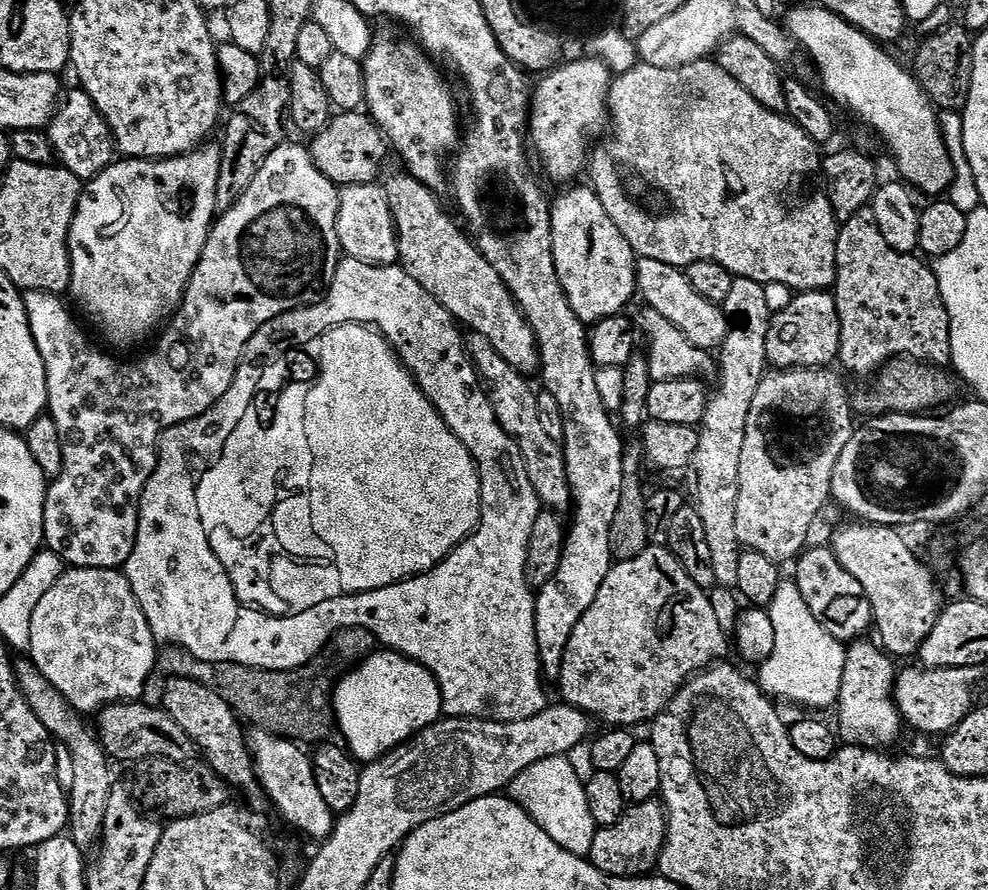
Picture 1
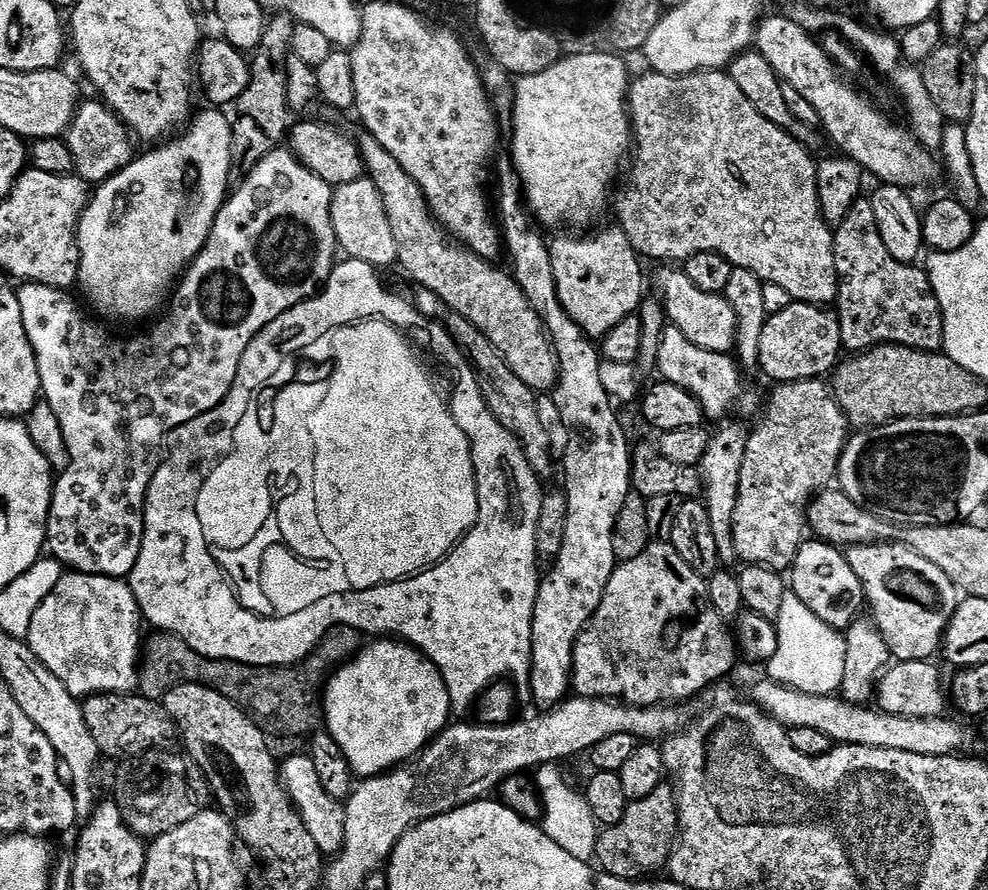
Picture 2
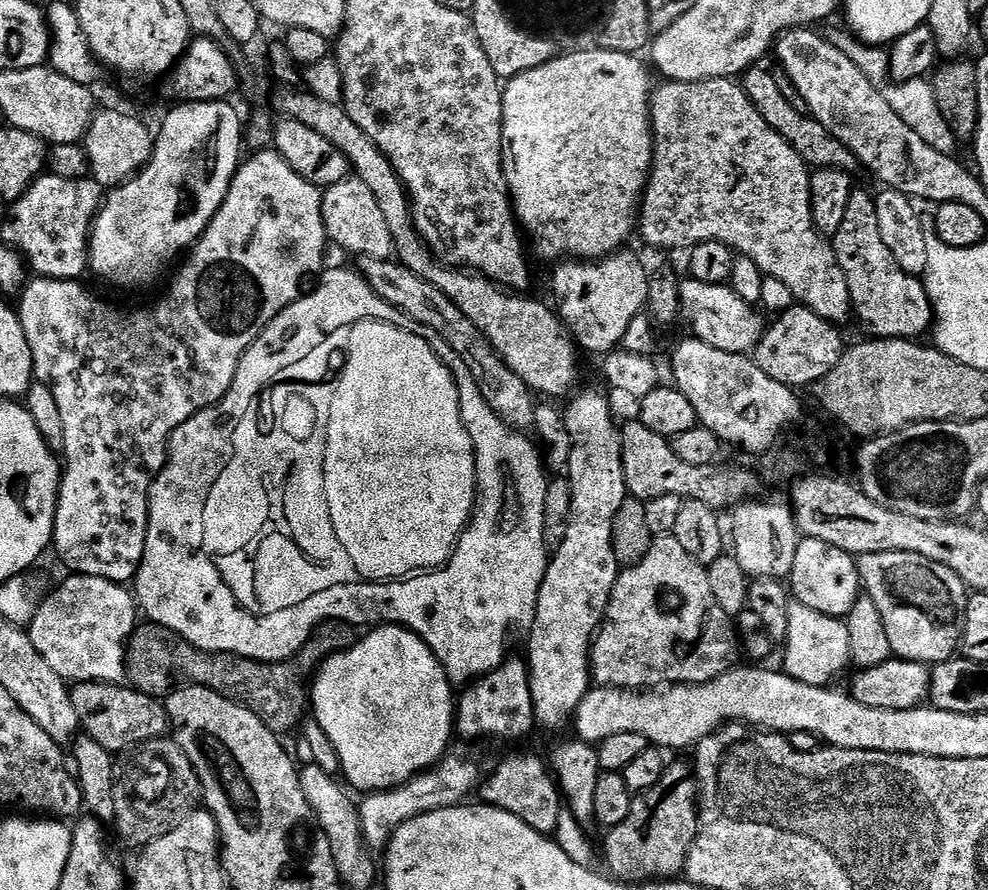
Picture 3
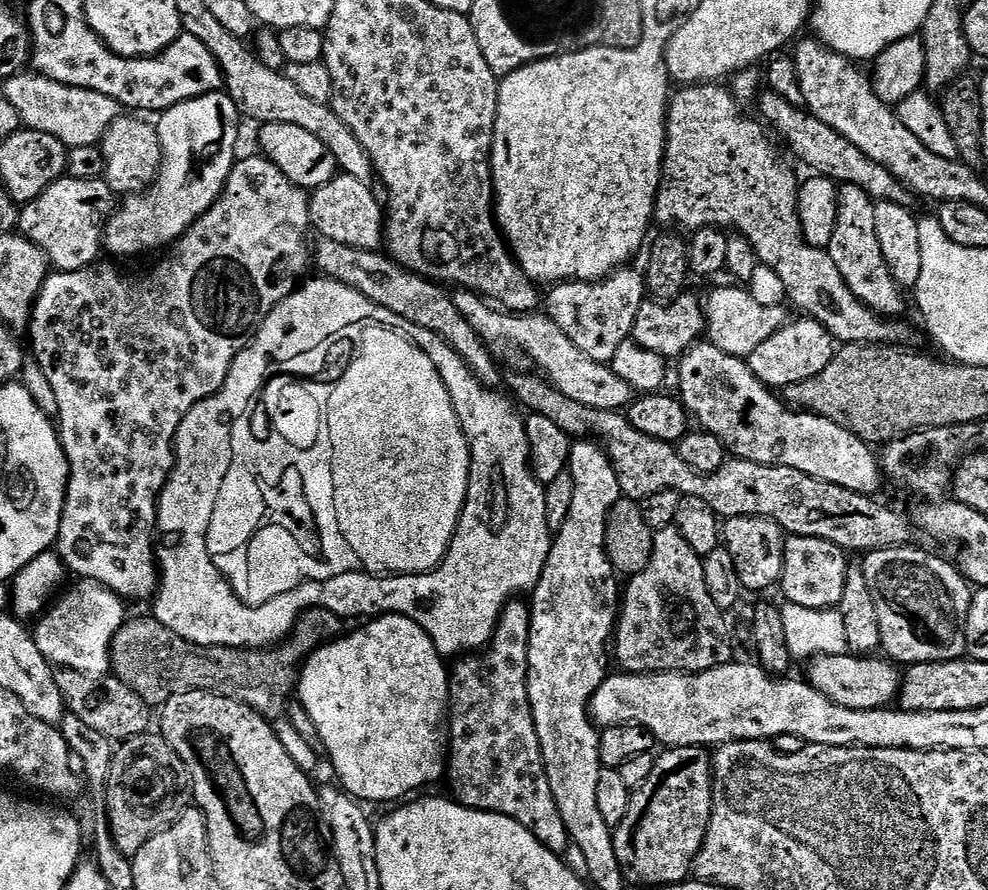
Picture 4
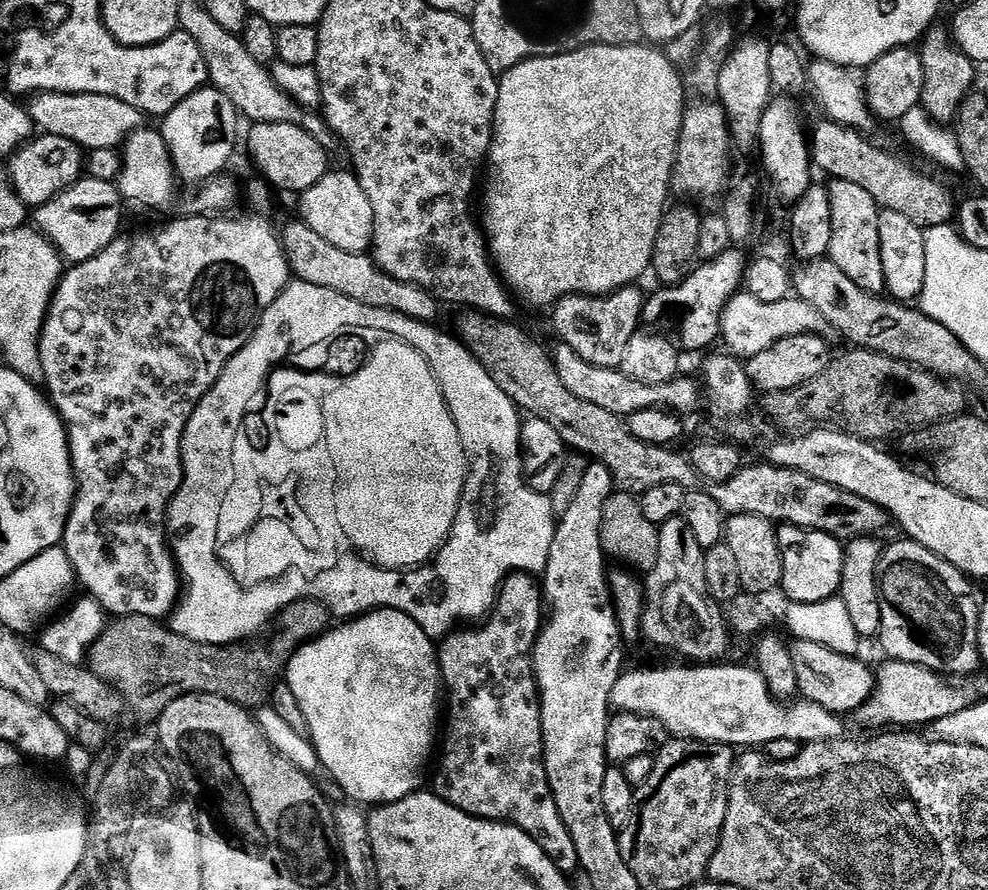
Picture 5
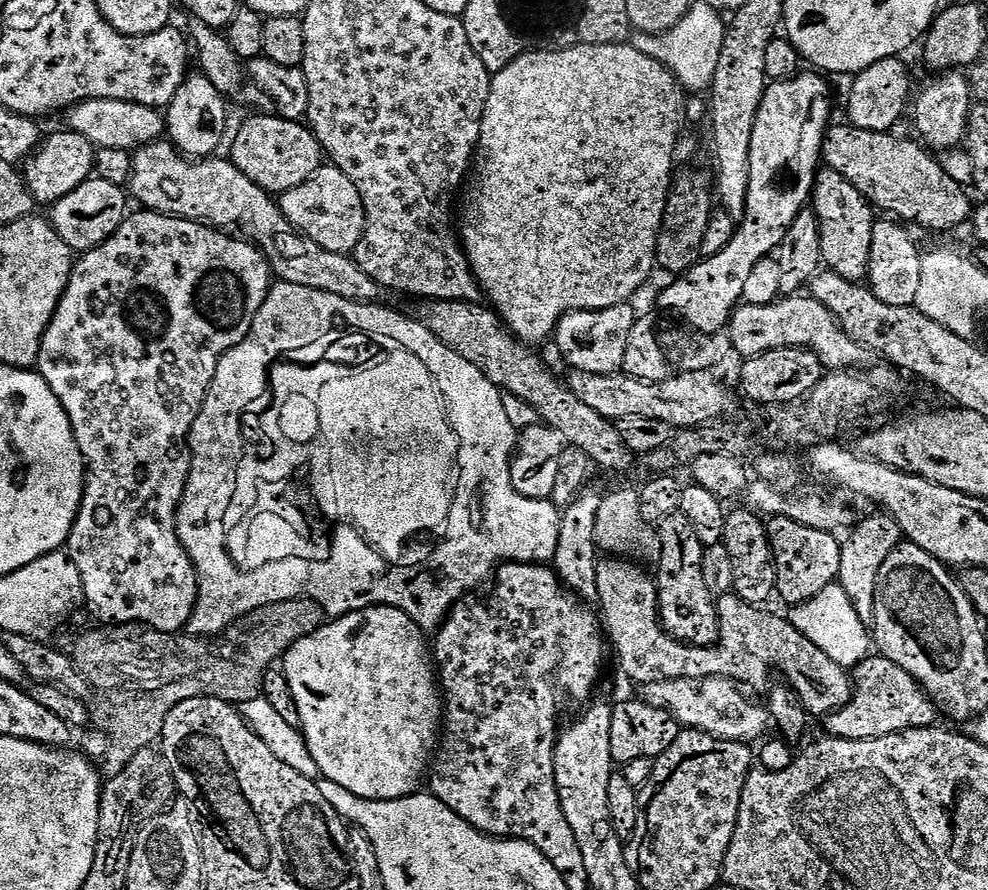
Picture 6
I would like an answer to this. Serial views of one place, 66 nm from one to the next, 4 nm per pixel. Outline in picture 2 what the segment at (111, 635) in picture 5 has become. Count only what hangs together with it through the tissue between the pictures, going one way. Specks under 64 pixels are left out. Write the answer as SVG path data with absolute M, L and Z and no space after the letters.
M341 626L331 628L327 636L320 641L319 646L299 664L293 664L286 668L252 668L249 664L234 662L233 660L206 658L202 654L198 654L198 650L186 646L186 642L182 642L182 638L172 636L169 632L156 630L151 634L153 636L149 640L147 637L142 644L139 695L149 696L151 700L160 700L176 684L201 684L218 694L222 694L222 698L230 698L230 702L234 702L244 712L247 712L248 717L256 721L259 728L272 738L275 738L275 736L304 736L304 738L308 738L321 727L321 689L323 689L328 677L340 665L348 663L362 647L362 633L354 627Z

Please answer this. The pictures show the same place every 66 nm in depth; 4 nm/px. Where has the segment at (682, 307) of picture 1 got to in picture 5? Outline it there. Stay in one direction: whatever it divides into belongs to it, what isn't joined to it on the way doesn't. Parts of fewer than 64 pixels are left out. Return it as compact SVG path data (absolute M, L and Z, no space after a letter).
M739 291L732 301L724 307L720 334L731 355L746 362L754 358L754 354L762 354L762 350L770 350L774 342L782 342L782 338L794 338L798 334L824 334L829 331L828 323L810 306L799 298L789 298L782 302L758 302L746 291Z

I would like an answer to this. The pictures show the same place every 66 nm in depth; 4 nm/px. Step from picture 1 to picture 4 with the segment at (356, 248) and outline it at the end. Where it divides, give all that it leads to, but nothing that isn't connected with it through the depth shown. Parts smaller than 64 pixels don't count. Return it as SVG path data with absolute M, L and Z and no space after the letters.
M336 175L333 180L326 182L326 186L311 193L312 228L318 230L320 236L330 238L334 242L342 242L342 246L379 249L384 239L386 216L382 211L381 201L380 204L376 201L372 190L369 185L358 182L358 178Z

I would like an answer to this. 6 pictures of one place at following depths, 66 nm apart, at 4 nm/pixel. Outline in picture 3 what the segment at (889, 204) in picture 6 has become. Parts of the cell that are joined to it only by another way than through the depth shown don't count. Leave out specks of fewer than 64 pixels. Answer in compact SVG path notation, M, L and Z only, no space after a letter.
M753 66L743 73L742 87L750 98L750 102L754 102L758 114L762 114L762 118L766 118L766 122L770 122L770 126L774 126L774 130L778 130L778 134L782 134L782 138L786 138L786 142L790 142L790 146L794 146L794 150L804 159L805 164L813 169L837 168L850 173L857 171L858 165L854 153L838 138L832 137L826 127L816 121L813 116L805 114L803 111L800 113L792 105L793 101L790 97L782 94L776 76L768 73L764 66Z

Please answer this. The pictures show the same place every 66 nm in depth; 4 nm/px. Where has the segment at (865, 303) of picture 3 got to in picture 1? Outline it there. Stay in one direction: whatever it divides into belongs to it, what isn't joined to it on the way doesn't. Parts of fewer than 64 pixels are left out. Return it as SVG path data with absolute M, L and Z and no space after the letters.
M871 207L858 210L854 218L843 221L840 225L838 234L838 262L836 263L836 282L834 285L834 295L836 305L838 306L838 322L840 323L840 354L839 363L844 363L843 371L845 373L853 372L856 376L868 376L879 373L880 369L890 360L897 358L911 358L926 364L935 364L937 366L948 366L952 363L952 351L950 350L950 318L946 314L946 306L942 302L942 290L938 286L938 278L931 267L923 264L925 261L919 255L909 254L907 252L895 252L882 238L882 230L878 230L878 222L874 218Z

